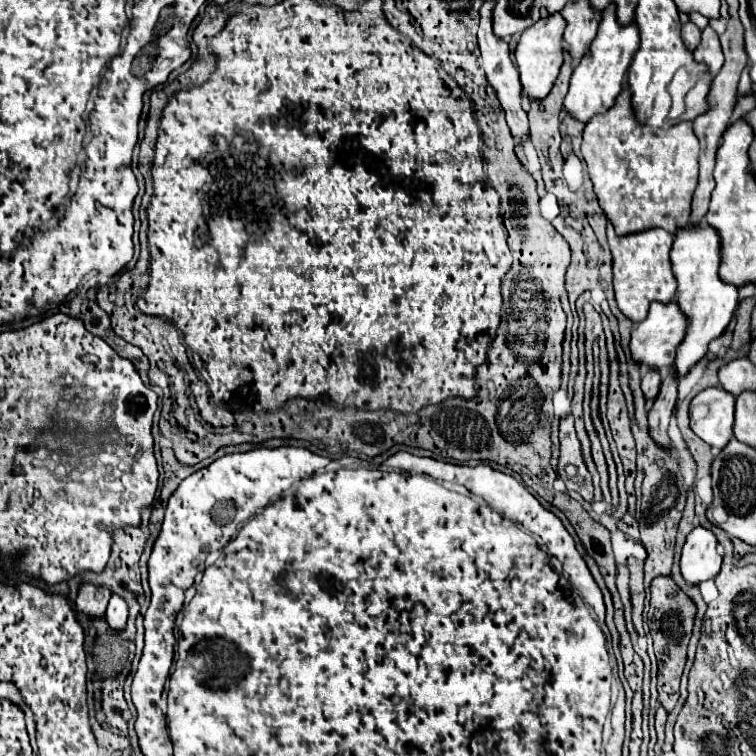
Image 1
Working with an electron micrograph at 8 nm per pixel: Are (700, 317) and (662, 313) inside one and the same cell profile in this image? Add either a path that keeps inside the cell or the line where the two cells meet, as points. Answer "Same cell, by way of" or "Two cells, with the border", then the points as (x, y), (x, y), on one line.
Two cells, with the border (674, 365), (679, 346), (683, 343), (687, 328), (690, 327), (690, 318), (683, 312), (676, 299)

